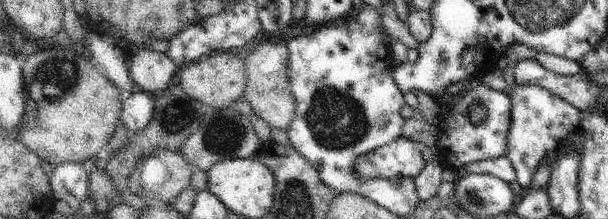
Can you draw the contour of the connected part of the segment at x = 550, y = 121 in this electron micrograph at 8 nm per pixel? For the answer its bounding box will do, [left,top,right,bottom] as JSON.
[507,84,580,189]

